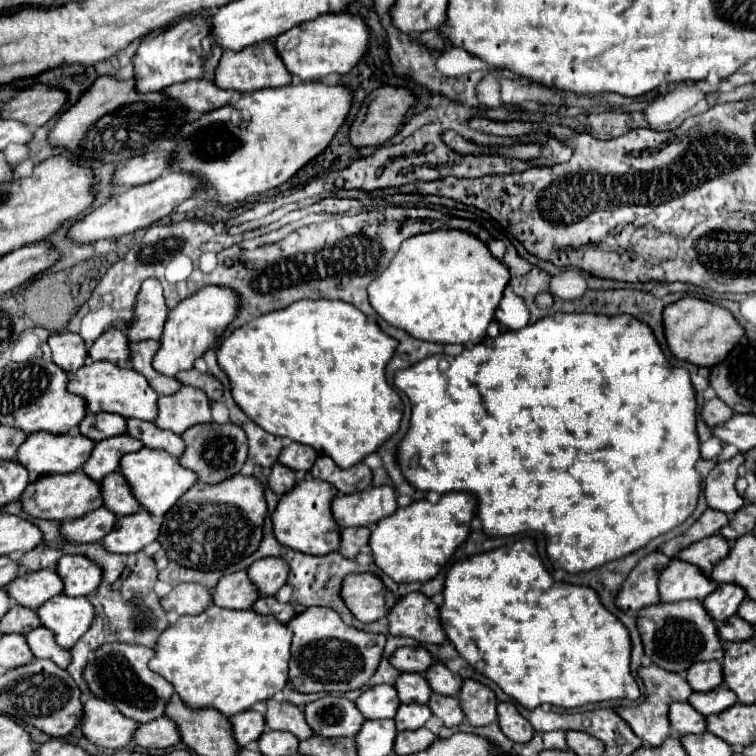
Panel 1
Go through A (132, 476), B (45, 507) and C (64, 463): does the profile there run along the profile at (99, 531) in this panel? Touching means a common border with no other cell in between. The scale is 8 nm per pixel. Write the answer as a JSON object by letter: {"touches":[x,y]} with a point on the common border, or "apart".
{"A":"apart","B":{"touches":[81,516]},"C":"apart"}

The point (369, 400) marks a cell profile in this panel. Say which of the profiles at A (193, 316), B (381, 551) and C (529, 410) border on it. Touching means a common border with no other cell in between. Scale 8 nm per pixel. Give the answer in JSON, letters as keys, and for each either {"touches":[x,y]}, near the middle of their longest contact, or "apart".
{"A":{"touches":[219,338]},"B":"apart","C":{"touches":[396,389]}}

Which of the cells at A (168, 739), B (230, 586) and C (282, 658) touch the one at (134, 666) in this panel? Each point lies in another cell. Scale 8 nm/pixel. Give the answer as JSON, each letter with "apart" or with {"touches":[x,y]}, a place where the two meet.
{"A":{"touches":[150,720]},"B":"apart","C":{"touches":[157,674]}}

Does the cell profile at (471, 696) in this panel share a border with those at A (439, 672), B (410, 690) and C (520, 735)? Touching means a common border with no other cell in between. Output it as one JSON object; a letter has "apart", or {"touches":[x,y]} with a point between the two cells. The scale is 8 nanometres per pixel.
{"A":{"touches":[460,687]},"B":"apart","C":{"touches":[496,712]}}

